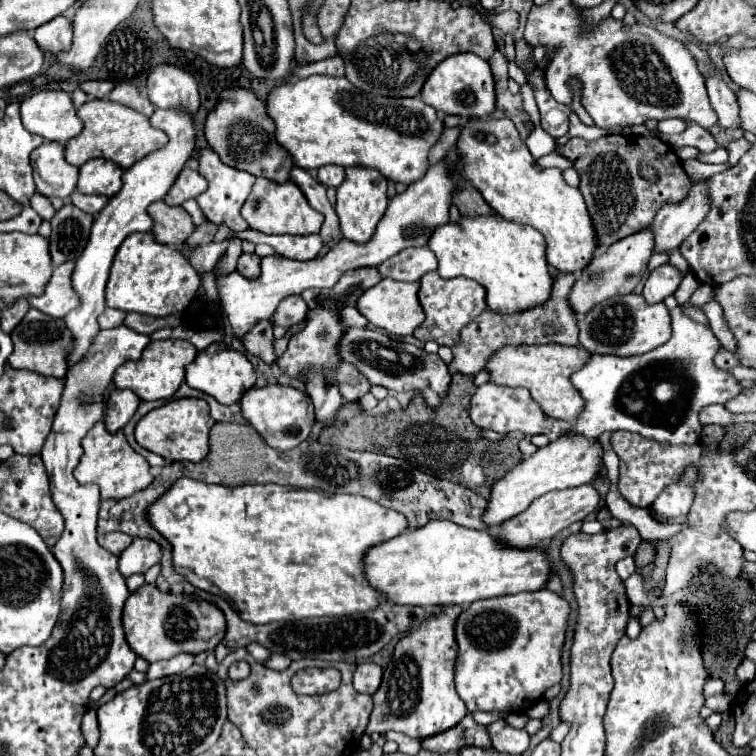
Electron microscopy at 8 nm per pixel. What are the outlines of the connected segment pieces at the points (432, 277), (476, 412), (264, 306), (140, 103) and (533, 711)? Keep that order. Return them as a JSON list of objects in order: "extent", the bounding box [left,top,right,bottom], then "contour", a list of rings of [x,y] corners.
[{"extent":[414,272,488,348],"contour":[[[428,272],[428,274],[424,274],[424,278],[420,278],[418,298],[426,312],[426,320],[414,332],[414,336],[420,342],[434,340],[436,344],[450,346],[450,348],[456,346],[456,342],[460,342],[460,330],[464,326],[468,326],[468,322],[472,322],[472,318],[480,316],[488,308],[484,304],[484,288],[478,282],[466,280],[466,278],[444,280],[444,278],[440,278],[438,272]]]},{"extent":[470,384,546,436],"contour":[[[484,384],[472,396],[470,418],[482,430],[494,430],[494,432],[500,432],[500,434],[520,430],[526,436],[534,436],[534,434],[542,434],[542,422],[544,422],[546,416],[540,410],[540,406],[530,398],[528,390],[524,390],[524,388],[504,388],[504,386],[496,386],[496,384]]]},{"extent":[218,160,456,336],"contour":[[[440,160],[438,164],[428,168],[426,176],[420,182],[414,182],[412,186],[408,186],[406,192],[396,194],[390,200],[388,210],[380,220],[380,226],[376,226],[376,234],[372,234],[372,238],[368,242],[358,244],[358,242],[346,242],[346,238],[342,238],[324,256],[320,256],[316,260],[304,260],[304,262],[282,258],[282,256],[266,256],[266,258],[262,258],[262,276],[256,282],[246,280],[238,272],[224,276],[218,282],[218,296],[220,296],[220,304],[222,304],[224,312],[228,314],[234,334],[242,336],[258,320],[270,318],[276,312],[276,306],[288,296],[302,294],[308,288],[332,288],[346,270],[378,266],[380,262],[398,254],[404,248],[426,246],[434,228],[442,226],[450,220],[448,208],[452,204],[454,190],[456,190],[456,184],[450,178],[450,168],[446,162]]]},{"extent":[108,84,154,116],"contour":[[[118,84],[110,94],[108,94],[108,98],[112,100],[112,102],[120,102],[120,104],[124,104],[124,106],[128,106],[128,108],[134,108],[134,110],[138,110],[140,114],[144,114],[144,116],[152,116],[154,114],[154,106],[152,106],[152,102],[148,100],[148,98],[144,98],[132,84]]]},{"extent":[526,700,549,719],"contour":[[[540,700],[534,706],[531,706],[526,710],[526,715],[529,718],[542,719],[549,712],[549,703],[547,701]]]}]

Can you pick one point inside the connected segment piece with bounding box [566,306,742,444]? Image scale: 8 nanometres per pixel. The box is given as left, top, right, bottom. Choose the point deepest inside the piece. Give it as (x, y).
(658, 394)

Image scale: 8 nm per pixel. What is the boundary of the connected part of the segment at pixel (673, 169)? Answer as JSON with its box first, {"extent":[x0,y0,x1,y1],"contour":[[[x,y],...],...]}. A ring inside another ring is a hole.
{"extent":[560,134,690,248],"contour":[[[630,134],[630,136],[604,136],[600,140],[584,140],[584,138],[570,138],[566,142],[566,146],[560,148],[560,152],[570,158],[574,162],[574,168],[576,172],[580,174],[580,192],[586,200],[586,206],[588,206],[588,212],[590,212],[590,218],[592,218],[592,226],[596,230],[596,242],[598,242],[598,248],[608,248],[612,246],[614,242],[620,240],[620,236],[630,236],[630,234],[636,234],[644,228],[648,228],[656,216],[656,212],[664,206],[664,204],[678,204],[682,202],[686,196],[688,196],[688,190],[690,190],[690,178],[686,176],[684,168],[680,166],[680,158],[676,156],[676,150],[672,146],[668,146],[666,142],[662,142],[660,138],[650,138],[650,136],[636,136],[636,134]],[[640,162],[648,162],[650,166],[654,166],[658,170],[658,182],[650,184],[646,180],[642,180],[638,176],[638,164]]]}

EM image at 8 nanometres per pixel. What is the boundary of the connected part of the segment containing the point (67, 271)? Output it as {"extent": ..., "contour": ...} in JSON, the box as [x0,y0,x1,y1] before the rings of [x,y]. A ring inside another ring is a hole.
{"extent":[28,262,80,318],"contour":[[[64,262],[56,266],[52,278],[46,284],[44,294],[28,298],[30,306],[54,318],[64,318],[70,310],[74,310],[74,306],[80,304],[80,296],[72,288],[72,272],[74,262]]]}

